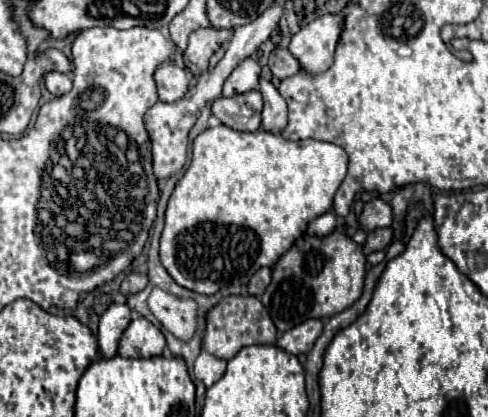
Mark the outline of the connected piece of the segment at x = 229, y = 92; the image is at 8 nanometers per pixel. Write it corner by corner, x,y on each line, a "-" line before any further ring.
245,58
225,80
223,96
235,96
241,92
249,92
257,88
257,80
261,74
261,66
253,58

